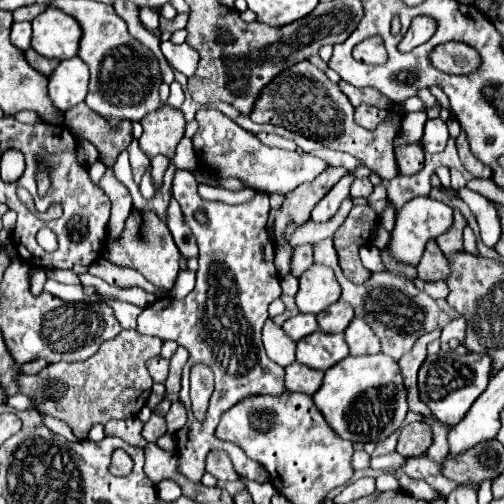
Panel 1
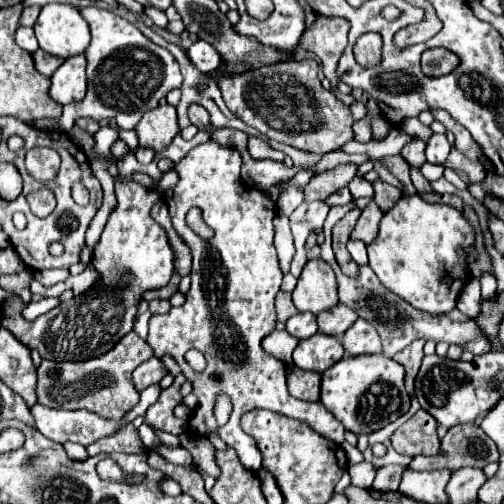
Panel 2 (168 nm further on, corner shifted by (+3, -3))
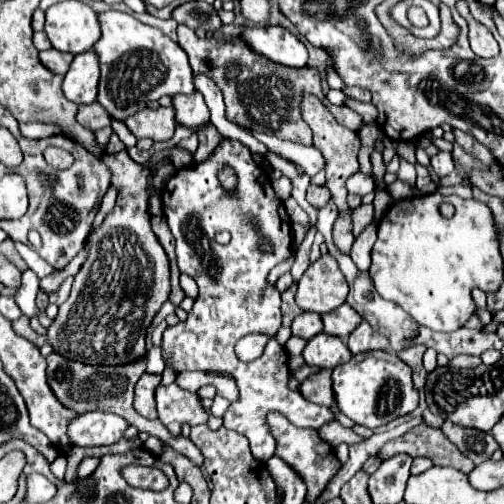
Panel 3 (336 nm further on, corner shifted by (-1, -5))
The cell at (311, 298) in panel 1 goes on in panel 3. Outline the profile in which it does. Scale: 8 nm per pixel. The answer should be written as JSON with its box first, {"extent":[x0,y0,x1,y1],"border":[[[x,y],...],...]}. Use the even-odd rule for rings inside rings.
{"extent":[295,255,349,313],"border":[[[321,255],[299,279],[295,301],[303,311],[329,313],[345,303],[347,293],[349,285],[335,257]]]}

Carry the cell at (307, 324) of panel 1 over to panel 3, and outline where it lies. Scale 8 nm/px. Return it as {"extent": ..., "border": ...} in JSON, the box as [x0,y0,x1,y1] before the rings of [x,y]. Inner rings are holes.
{"extent":[291,311,323,341],"border":[[[305,311],[305,313],[301,313],[299,317],[295,317],[291,329],[293,329],[293,335],[303,337],[303,339],[309,341],[311,337],[315,337],[317,333],[323,331],[321,315],[319,315],[319,313],[313,313],[313,311]]]}

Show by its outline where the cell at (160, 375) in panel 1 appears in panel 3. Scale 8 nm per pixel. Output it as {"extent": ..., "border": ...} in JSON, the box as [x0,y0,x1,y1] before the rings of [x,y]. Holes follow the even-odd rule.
{"extent":[135,373,161,419],"border":[[[143,373],[141,379],[135,385],[135,409],[147,419],[157,419],[157,409],[155,409],[155,389],[161,383],[159,375],[149,375]]]}

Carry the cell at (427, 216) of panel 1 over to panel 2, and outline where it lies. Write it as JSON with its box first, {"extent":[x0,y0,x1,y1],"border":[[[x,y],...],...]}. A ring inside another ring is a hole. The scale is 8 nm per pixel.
{"extent":[367,195,473,315],"border":[[[403,195],[393,209],[389,209],[381,219],[381,229],[377,239],[367,245],[369,253],[369,267],[375,271],[379,281],[401,299],[409,301],[417,309],[423,309],[431,315],[441,315],[457,305],[457,297],[467,279],[467,265],[469,259],[461,259],[457,249],[469,251],[473,245],[473,229],[463,217],[461,211],[449,205],[433,205],[421,199],[421,195]]]}

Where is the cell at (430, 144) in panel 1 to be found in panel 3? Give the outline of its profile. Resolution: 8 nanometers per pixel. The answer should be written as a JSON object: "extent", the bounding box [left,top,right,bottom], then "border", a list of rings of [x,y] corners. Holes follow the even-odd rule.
{"extent":[431,151,455,177],"border":[[[439,151],[439,153],[437,153],[433,159],[431,159],[431,167],[433,167],[433,171],[435,171],[439,177],[445,177],[445,175],[449,175],[449,173],[455,169],[451,153]]]}

